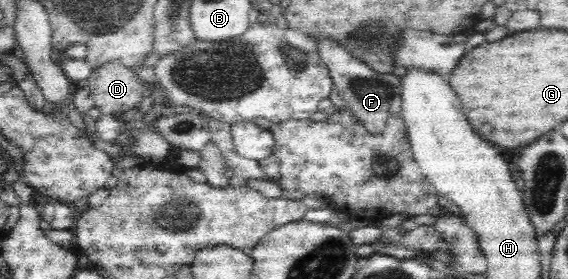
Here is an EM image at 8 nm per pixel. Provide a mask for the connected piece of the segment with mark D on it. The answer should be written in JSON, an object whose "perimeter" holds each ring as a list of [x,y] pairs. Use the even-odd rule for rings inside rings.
{"perimeter":[[[117,62],[103,65],[94,71],[88,80],[88,90],[94,107],[101,112],[101,116],[113,116],[133,109],[144,95],[146,85],[141,81],[133,68],[123,67]]]}

